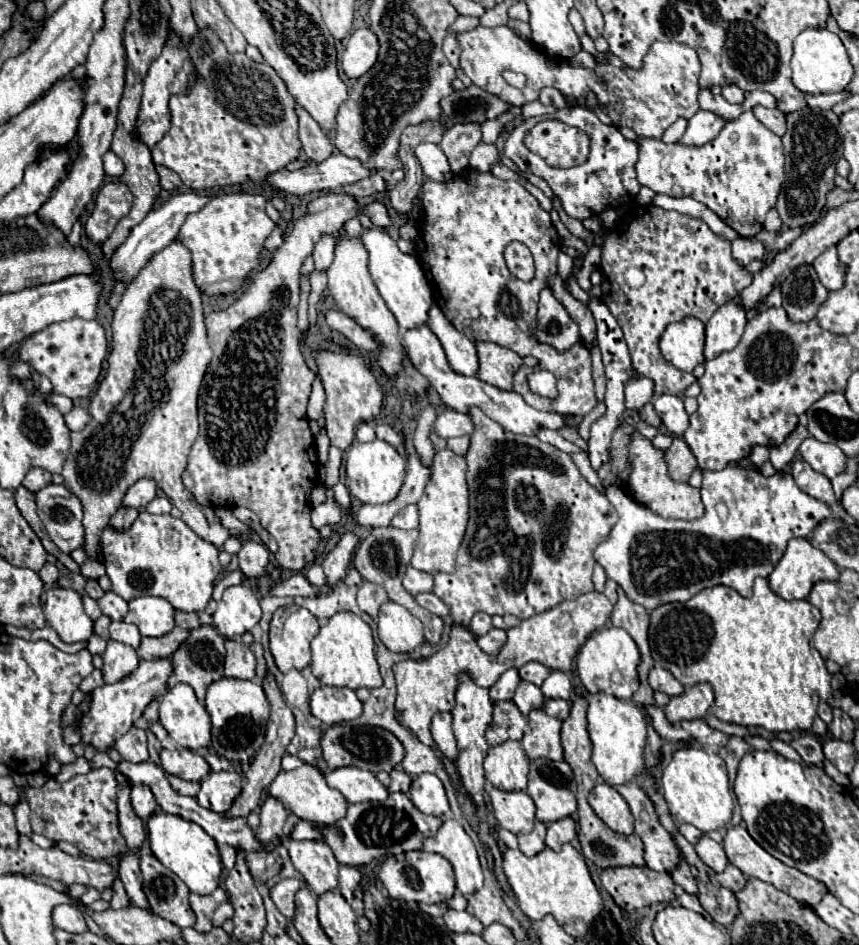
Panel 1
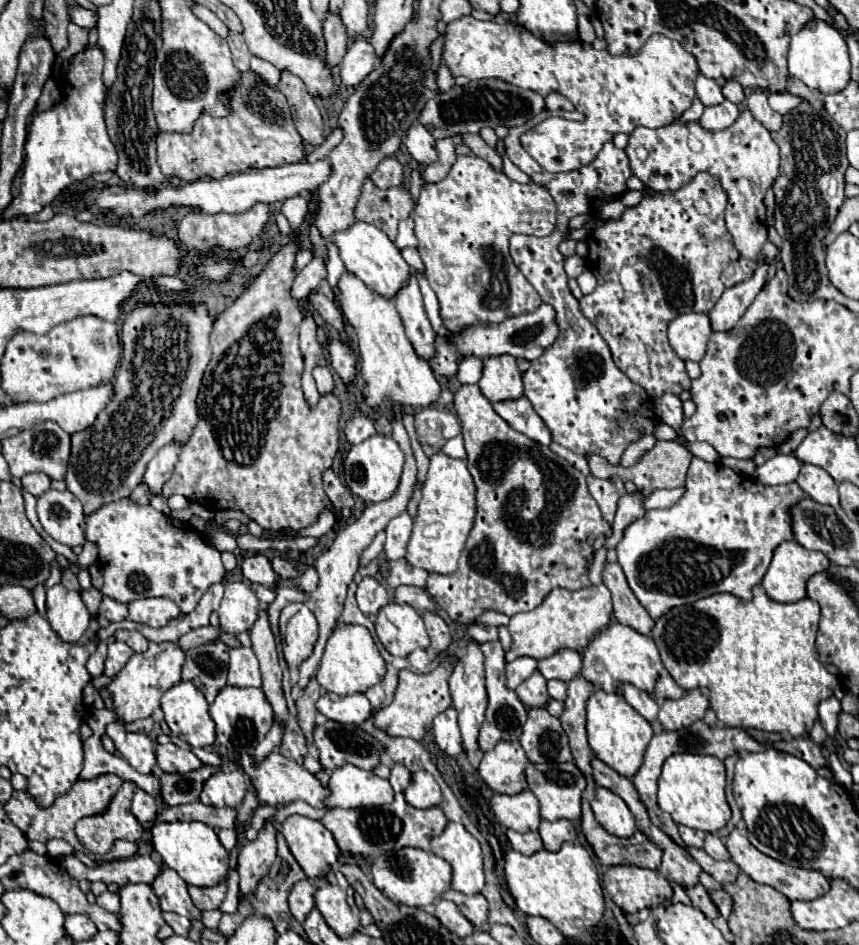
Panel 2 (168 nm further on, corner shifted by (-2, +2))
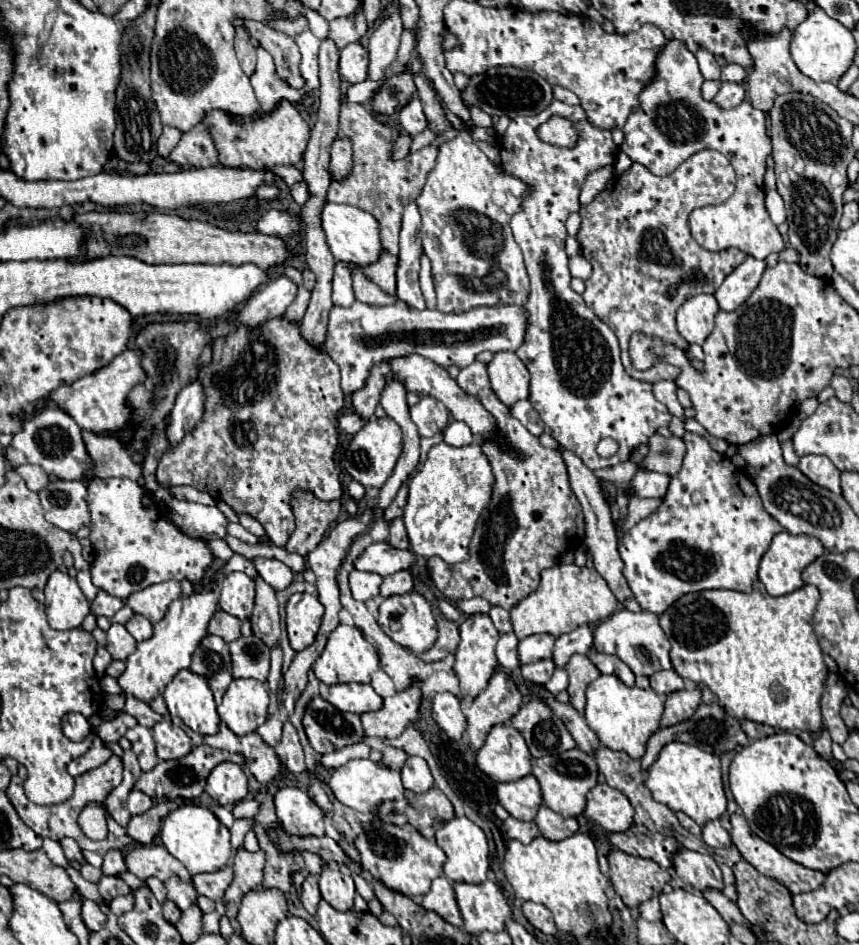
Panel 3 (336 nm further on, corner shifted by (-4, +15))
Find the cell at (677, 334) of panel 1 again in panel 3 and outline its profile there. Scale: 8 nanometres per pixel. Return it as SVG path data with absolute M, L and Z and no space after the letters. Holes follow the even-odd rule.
M695 295L687 299L677 311L677 329L689 341L703 345L707 335L713 331L713 319L719 305L713 295Z

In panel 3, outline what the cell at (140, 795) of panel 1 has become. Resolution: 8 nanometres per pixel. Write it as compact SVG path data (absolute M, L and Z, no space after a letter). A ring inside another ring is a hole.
M133 789L133 791L129 793L127 809L129 809L131 815L141 815L141 813L145 813L147 809L151 809L151 805L153 805L153 801L151 801L151 797L147 797L145 793L141 793L141 791L137 791L137 789Z

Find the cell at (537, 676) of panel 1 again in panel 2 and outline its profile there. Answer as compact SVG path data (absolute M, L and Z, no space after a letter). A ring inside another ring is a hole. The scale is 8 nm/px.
M561 650L549 658L539 660L537 670L547 678L557 678L563 682L569 682L571 678L575 678L581 670L581 654L575 650Z

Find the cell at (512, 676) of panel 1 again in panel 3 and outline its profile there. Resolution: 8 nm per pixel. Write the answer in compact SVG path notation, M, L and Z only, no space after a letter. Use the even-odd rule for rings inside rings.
M551 633L529 635L519 641L519 659L521 659L521 663L551 659L553 647L555 647L555 637Z

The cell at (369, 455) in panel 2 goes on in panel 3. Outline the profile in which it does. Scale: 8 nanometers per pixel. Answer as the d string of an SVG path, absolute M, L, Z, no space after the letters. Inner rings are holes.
M371 417L365 427L353 435L349 449L345 451L347 473L365 487L381 487L393 473L395 463L401 455L401 427L391 417Z

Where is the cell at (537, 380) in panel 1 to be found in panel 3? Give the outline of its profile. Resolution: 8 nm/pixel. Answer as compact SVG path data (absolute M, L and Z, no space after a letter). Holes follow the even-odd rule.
M553 101L545 113L539 113L537 117L515 117L511 125L507 127L505 135L499 141L499 155L501 155L501 167L521 179L527 187L527 195L523 197L521 209L511 217L511 231L517 241L517 245L523 251L525 257L525 267L529 273L531 281L531 291L527 297L527 303L523 307L527 309L527 331L523 339L523 347L515 351L515 355L525 363L525 367L531 373L531 405L537 409L539 417L543 419L545 427L543 431L551 435L559 445L565 449L573 451L591 471L603 469L603 467L613 467L621 461L627 461L631 451L639 445L647 445L649 439L655 435L659 427L667 427L673 419L673 415L667 411L665 405L661 405L651 391L649 383L643 381L633 381L621 365L619 359L619 343L613 333L613 329L599 321L599 317L585 305L583 297L577 295L571 287L571 273L567 269L567 253L565 253L565 219L569 213L579 209L579 191L585 181L585 177L605 165L613 165L617 159L619 147L611 139L611 131L601 131L595 125L587 121L585 111L581 105L567 105L561 101ZM551 117L565 117L573 125L577 125L577 145L575 147L557 147L551 143L545 143L537 135L537 127L543 121L549 121ZM603 437L611 437L619 443L619 451L603 459L597 455L595 447Z

